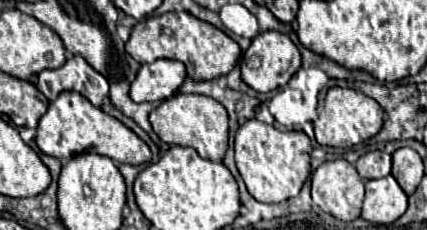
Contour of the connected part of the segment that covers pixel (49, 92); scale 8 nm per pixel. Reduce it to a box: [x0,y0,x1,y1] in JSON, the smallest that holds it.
[36,55,109,107]

